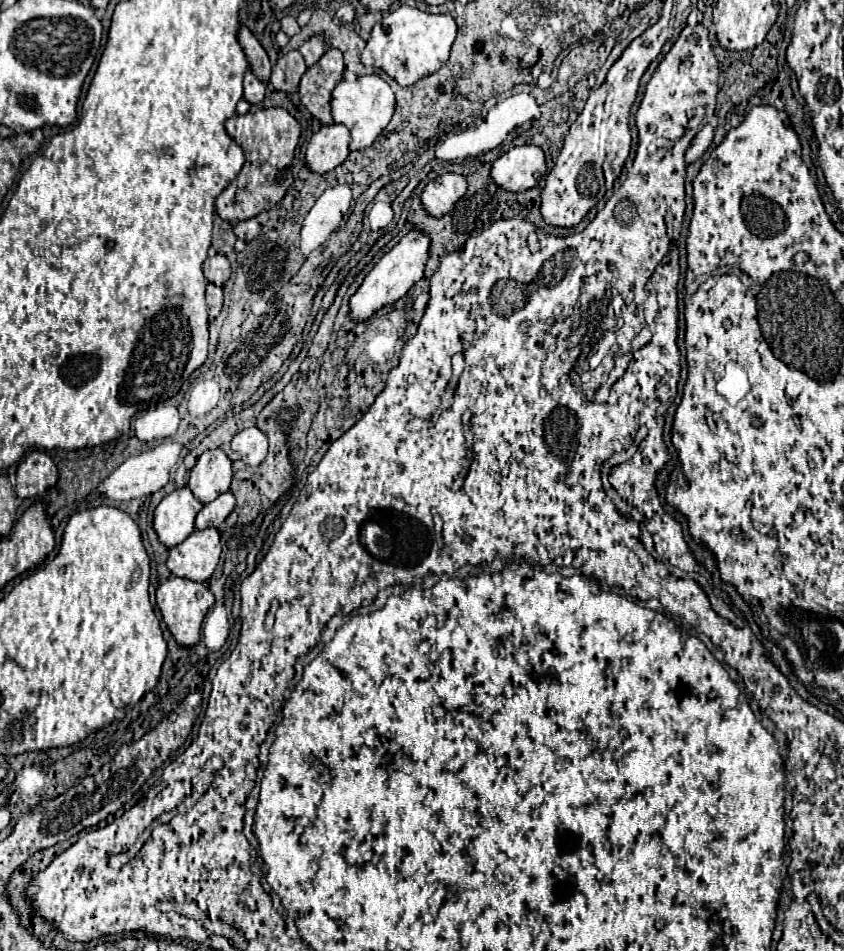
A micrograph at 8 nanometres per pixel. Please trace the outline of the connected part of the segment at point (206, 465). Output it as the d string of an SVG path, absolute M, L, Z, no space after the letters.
M222 449L204 451L190 471L188 487L202 503L214 501L220 493L230 489L232 461Z

